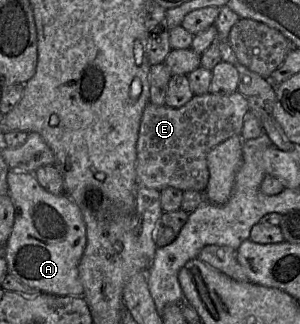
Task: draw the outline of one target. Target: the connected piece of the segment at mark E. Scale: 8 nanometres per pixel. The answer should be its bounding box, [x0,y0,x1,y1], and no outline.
[136,91,249,192]

